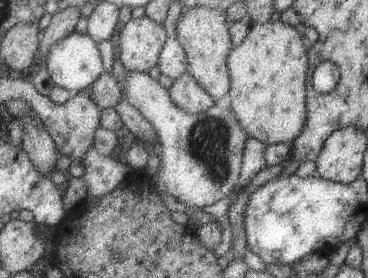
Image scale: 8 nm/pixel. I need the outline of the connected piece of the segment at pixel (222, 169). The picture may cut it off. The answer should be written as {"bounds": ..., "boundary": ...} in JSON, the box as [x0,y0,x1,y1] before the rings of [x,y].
{"bounds":[123,70,249,209],"boundary":[[[125,70],[125,74],[123,96],[154,126],[161,146],[161,164],[157,178],[153,177],[157,194],[164,190],[177,202],[197,209],[231,194],[240,173],[243,143],[249,137],[239,126],[234,112],[218,102],[199,114],[185,112],[171,102],[167,89],[148,73]]]}

